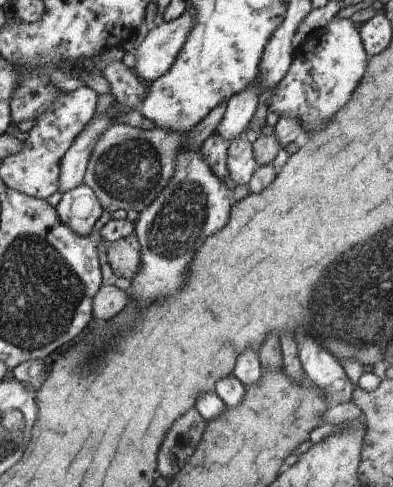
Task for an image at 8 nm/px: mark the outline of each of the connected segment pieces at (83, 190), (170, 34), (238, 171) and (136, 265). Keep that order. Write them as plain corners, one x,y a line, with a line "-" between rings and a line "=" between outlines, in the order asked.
85,184
62,195
56,209
60,219
81,236
87,236
93,232
104,210
95,191
=
187,8
176,19
165,21
151,29
141,44
135,48
135,70
151,84
172,68
189,35
198,23
198,10
=
244,136
230,146
228,150
228,169
235,186
238,184
239,186
241,184
249,185
258,167
254,145
249,144
=
136,233
108,244
107,258
117,278
132,282
142,263
142,246

